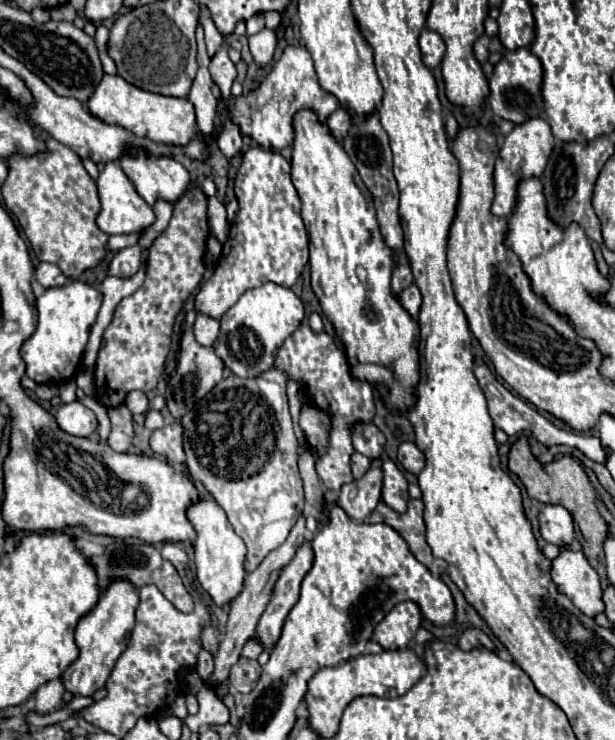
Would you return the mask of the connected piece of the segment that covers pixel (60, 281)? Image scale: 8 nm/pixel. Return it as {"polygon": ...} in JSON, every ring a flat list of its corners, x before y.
{"polygon":[[41,262,39,268,37,268,37,272,35,272,35,276,37,276,39,284,45,286,45,288,63,286,65,280,67,280,67,278,63,276,63,272,59,270,59,266,57,266,57,264,49,264,49,262]]}

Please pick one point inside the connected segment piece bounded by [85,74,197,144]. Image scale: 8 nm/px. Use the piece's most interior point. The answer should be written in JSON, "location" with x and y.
{"location":[168,120]}

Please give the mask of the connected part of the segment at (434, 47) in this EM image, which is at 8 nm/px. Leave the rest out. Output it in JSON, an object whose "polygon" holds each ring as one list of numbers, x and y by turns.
{"polygon":[[423,30,421,36,419,36,419,48,421,48,421,58,423,58,423,64,433,70,441,64,443,60,443,54,445,54,445,42,443,38,433,32,433,30]]}

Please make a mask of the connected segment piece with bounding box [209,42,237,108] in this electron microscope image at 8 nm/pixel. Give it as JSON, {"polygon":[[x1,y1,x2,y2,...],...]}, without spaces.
{"polygon":[[225,42,225,44,221,46,221,50,211,58,211,66,209,66,209,72,211,72,213,82,215,82,215,84,221,88,221,92,223,92,223,96,221,96,221,100,219,100,219,106,221,106,221,108,225,108,227,98,231,96,231,84,233,84,233,80,235,80,235,76,237,76,235,64,231,62,227,50,229,50,229,44]]}

